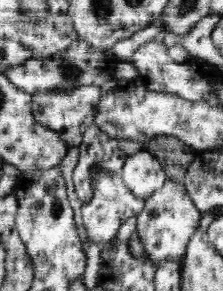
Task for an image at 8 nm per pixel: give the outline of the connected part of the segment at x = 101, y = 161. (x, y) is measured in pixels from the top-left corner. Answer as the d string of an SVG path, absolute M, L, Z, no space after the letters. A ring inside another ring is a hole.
M96 124L89 126L85 130L82 143L78 146L79 157L78 163L74 168L72 179L75 194L80 202L89 202L93 198L93 170L98 168L102 172L121 172L125 159L130 154L144 150L145 147L140 142L134 140L120 140L120 138L111 138L107 133L98 129Z

